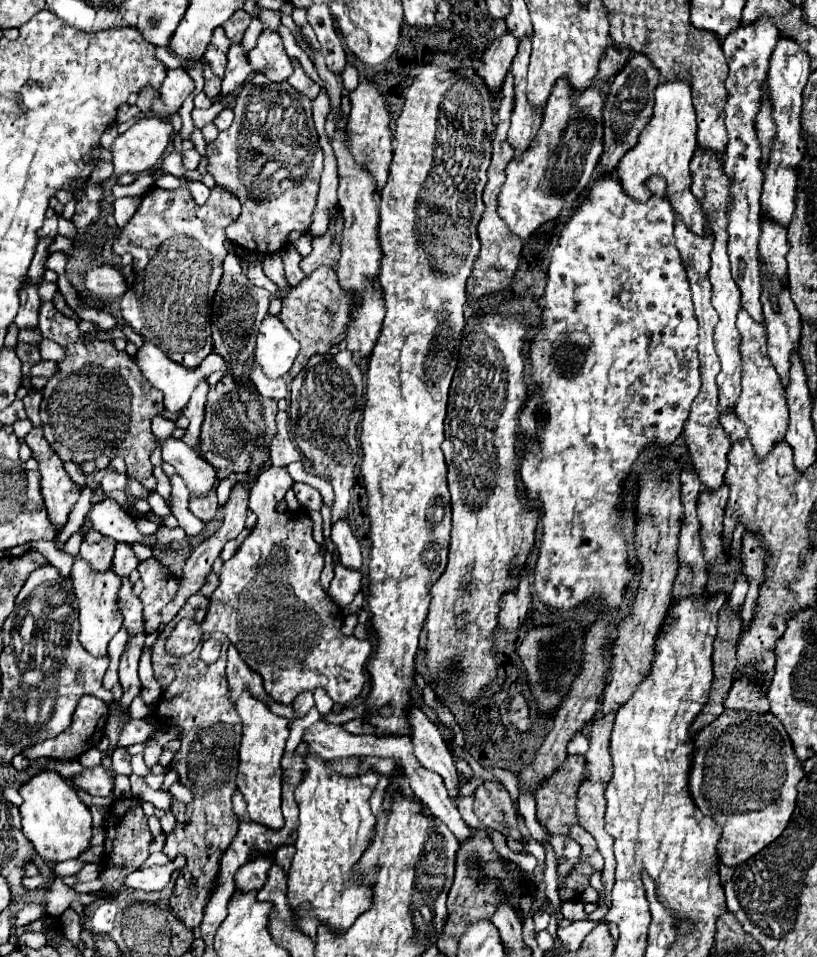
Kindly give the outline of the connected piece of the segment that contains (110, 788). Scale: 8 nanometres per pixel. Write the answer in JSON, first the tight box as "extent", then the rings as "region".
{"extent":[74,766,114,796],"region":[[[94,766],[82,770],[74,782],[90,796],[110,796],[114,792],[114,774],[110,774],[104,766]]]}

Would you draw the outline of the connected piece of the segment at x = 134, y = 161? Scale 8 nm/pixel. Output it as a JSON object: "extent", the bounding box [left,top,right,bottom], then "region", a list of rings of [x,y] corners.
{"extent":[112,120,174,174],"region":[[[138,120],[128,132],[120,134],[112,144],[114,174],[140,174],[152,170],[170,146],[174,126],[170,120]]]}

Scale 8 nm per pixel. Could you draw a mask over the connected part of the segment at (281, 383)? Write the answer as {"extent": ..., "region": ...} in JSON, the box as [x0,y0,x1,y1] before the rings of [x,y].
{"extent":[248,358,288,400],"region":[[[252,358],[252,360],[248,362],[248,368],[252,368],[254,384],[256,384],[256,388],[258,388],[258,392],[260,392],[262,396],[274,398],[274,400],[280,400],[280,398],[286,398],[286,396],[288,396],[288,382],[286,382],[284,376],[282,376],[282,378],[276,378],[276,380],[264,376],[260,364],[256,364],[256,358]]]}

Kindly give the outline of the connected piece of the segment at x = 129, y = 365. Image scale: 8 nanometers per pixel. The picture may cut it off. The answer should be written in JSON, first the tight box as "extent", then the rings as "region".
{"extent":[38,302,164,490],"region":[[[54,302],[40,306],[38,328],[42,336],[66,346],[66,360],[58,362],[60,372],[54,374],[40,404],[40,418],[44,424],[44,436],[56,450],[60,460],[76,464],[96,460],[98,456],[122,456],[128,468],[128,476],[154,490],[156,478],[152,476],[150,454],[160,446],[150,424],[154,416],[162,416],[164,396],[142,378],[140,368],[128,352],[118,352],[112,342],[92,340],[86,342],[78,324],[58,312]]]}

